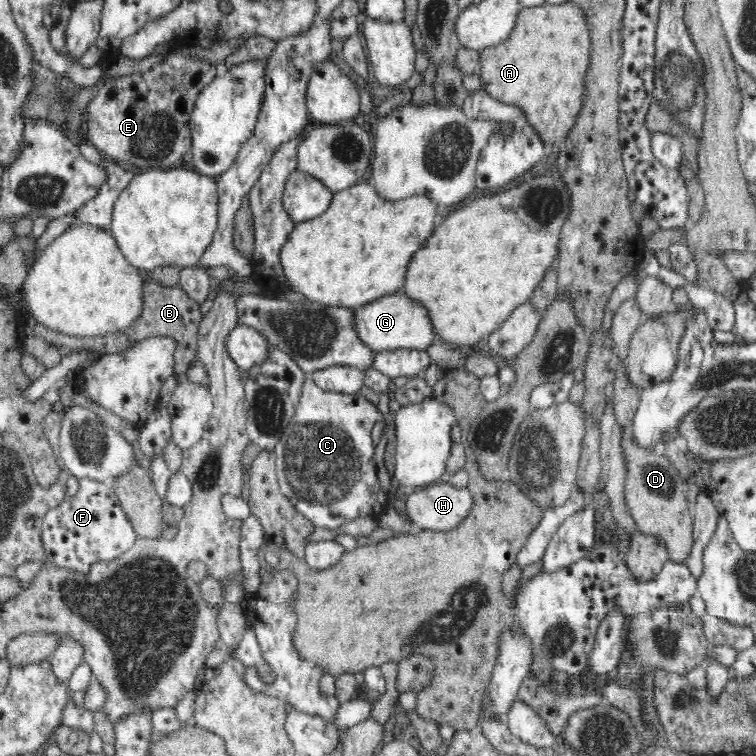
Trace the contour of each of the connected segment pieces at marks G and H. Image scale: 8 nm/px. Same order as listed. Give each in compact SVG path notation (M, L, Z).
M403 291L383 296L355 310L359 337L375 352L394 349L426 351L437 338L430 311L418 299Z
M447 480L421 487L406 496L408 519L420 529L448 531L464 522L473 505L467 486L456 488Z

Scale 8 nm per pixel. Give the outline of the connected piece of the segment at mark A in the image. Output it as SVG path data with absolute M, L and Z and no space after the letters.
M572 1L521 8L510 37L480 52L482 88L502 103L514 103L549 146L574 128L587 97L591 27L583 7Z

